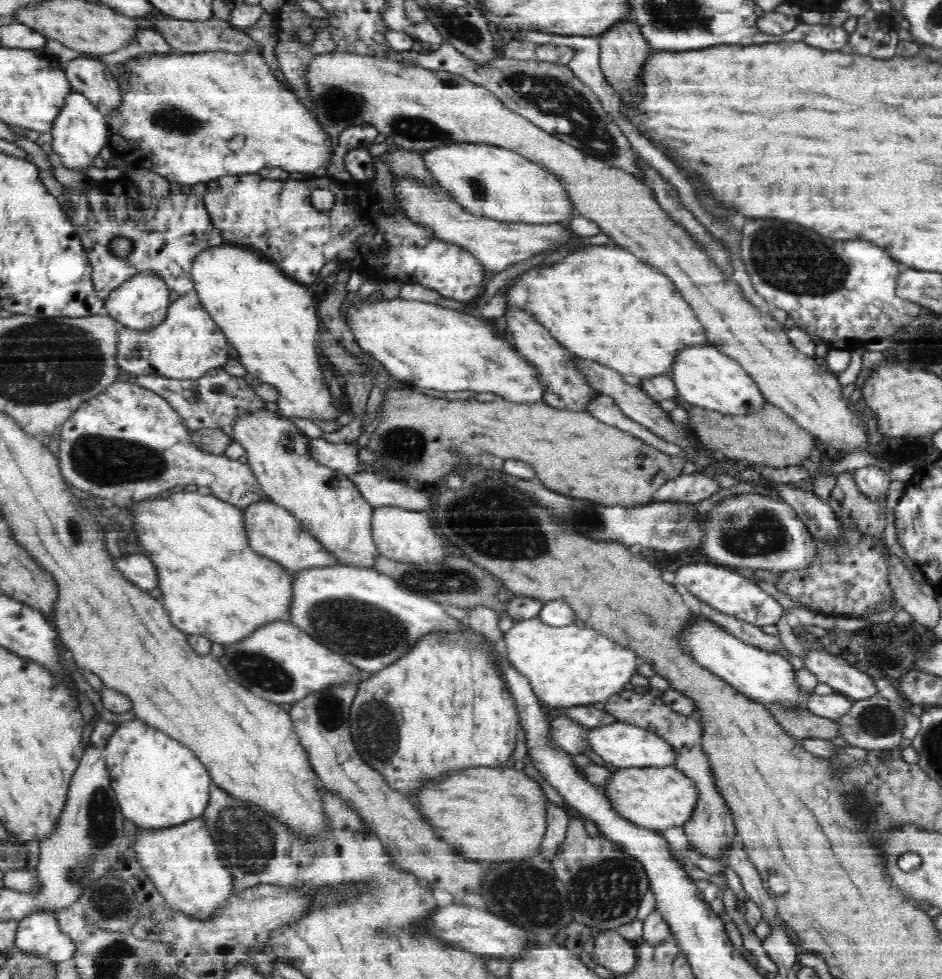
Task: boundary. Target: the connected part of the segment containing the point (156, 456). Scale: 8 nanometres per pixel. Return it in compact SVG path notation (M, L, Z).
M121 379L116 382L112 382L108 387L105 387L100 394L94 395L92 398L88 398L82 402L80 406L78 406L65 420L64 424L62 424L58 446L60 453L60 466L61 470L64 470L64 472L62 472L63 477L68 478L68 482L81 491L84 490L84 492L88 492L93 496L99 496L100 498L108 498L110 502L119 508L132 508L132 506L135 506L138 502L143 502L144 500L148 500L150 497L155 497L160 494L160 492L164 492L176 486L187 486L192 484L197 485L198 487L208 487L211 493L220 498L220 500L232 503L237 507L246 508L251 504L265 499L260 484L258 483L258 479L248 463L240 463L238 459L228 459L224 454L212 454L210 451L204 451L191 441L191 434L192 430L186 425L186 421L184 421L182 415L174 409L167 399L162 398L159 394L156 394L155 391L148 390L140 385L131 383L128 380Z

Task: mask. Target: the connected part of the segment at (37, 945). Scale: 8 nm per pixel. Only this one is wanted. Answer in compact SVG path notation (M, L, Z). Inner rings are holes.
M48 910L34 911L19 920L14 948L46 956L54 963L67 961L76 954L76 943L60 927L56 913Z

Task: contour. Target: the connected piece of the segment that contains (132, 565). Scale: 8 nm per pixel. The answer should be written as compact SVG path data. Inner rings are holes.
M130 554L128 558L122 558L120 564L116 564L116 567L120 568L122 575L126 574L124 577L127 577L132 583L144 590L152 590L159 584L156 563L150 559L148 554L146 556Z

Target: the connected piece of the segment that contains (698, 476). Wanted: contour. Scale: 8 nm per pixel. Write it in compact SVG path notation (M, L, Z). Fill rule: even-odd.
M682 473L660 486L660 489L653 495L653 500L696 504L710 498L712 494L720 490L720 484L704 473Z

